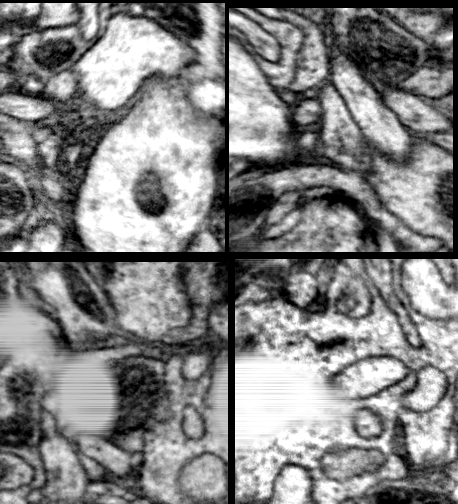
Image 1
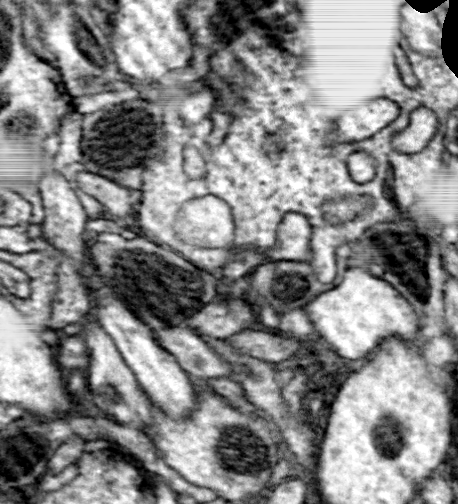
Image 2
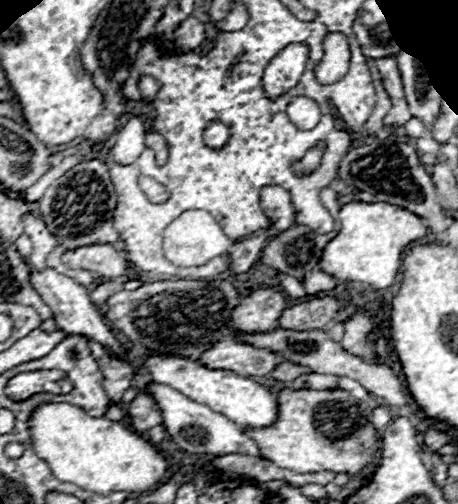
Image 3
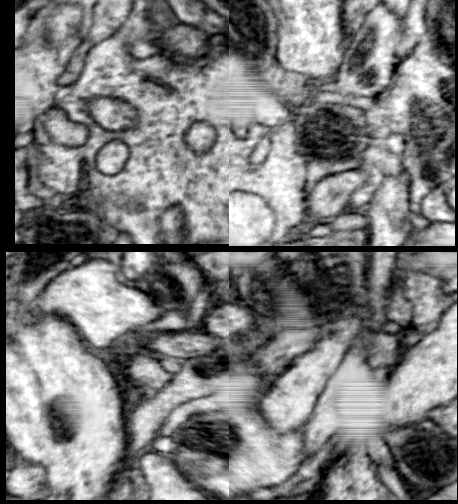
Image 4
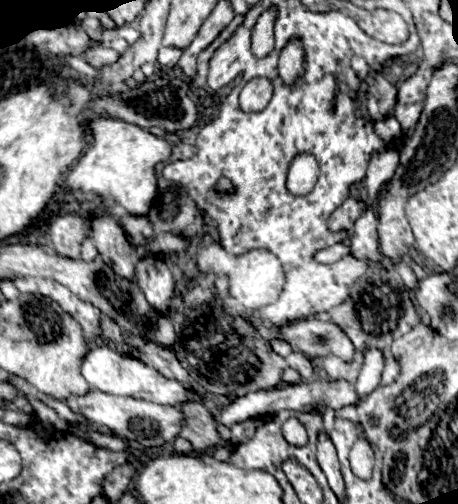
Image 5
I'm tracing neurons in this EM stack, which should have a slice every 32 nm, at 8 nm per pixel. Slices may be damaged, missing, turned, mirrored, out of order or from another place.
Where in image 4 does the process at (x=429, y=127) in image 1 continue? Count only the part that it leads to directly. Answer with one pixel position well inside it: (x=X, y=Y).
(x=288, y=344)

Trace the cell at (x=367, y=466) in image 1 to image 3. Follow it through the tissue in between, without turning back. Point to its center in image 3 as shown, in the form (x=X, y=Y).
(x=312, y=158)

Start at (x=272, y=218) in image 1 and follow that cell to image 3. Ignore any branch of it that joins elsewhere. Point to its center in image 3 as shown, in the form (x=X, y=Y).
(x=186, y=502)

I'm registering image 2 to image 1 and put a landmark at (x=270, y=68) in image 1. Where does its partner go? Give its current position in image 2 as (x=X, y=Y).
(x=24, y=305)

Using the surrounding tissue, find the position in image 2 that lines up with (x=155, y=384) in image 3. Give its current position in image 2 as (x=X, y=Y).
(x=101, y=332)

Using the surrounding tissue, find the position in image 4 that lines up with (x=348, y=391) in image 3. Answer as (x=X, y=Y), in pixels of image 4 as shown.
(x=188, y=415)

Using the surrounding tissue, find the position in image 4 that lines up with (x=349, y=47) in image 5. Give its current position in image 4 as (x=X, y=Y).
(x=124, y=55)

